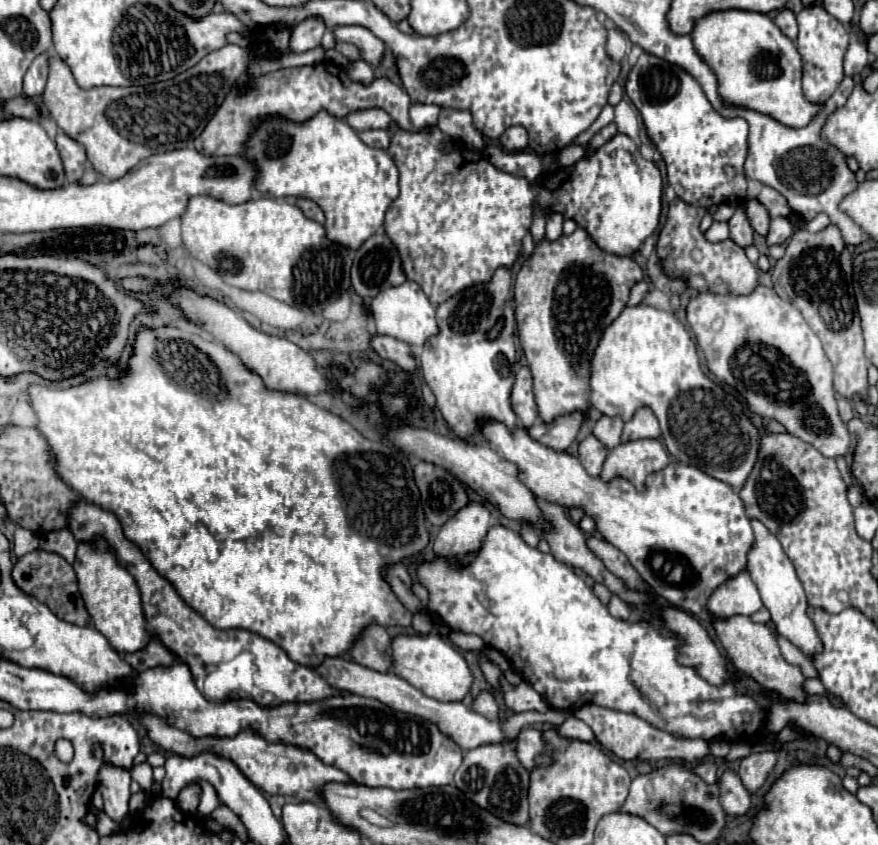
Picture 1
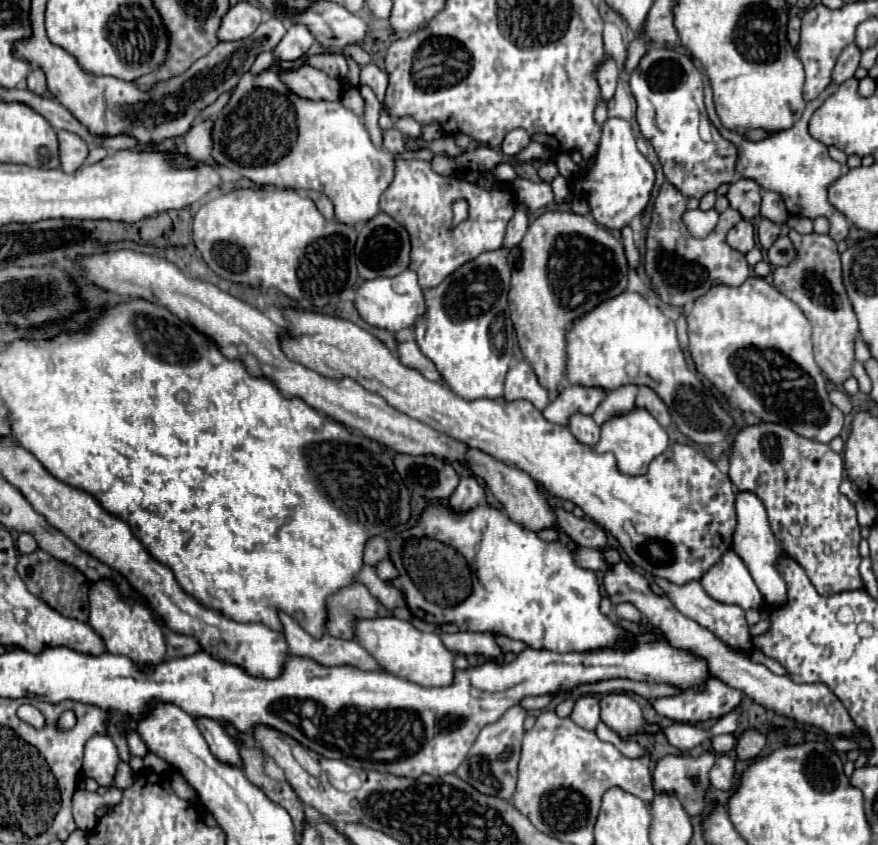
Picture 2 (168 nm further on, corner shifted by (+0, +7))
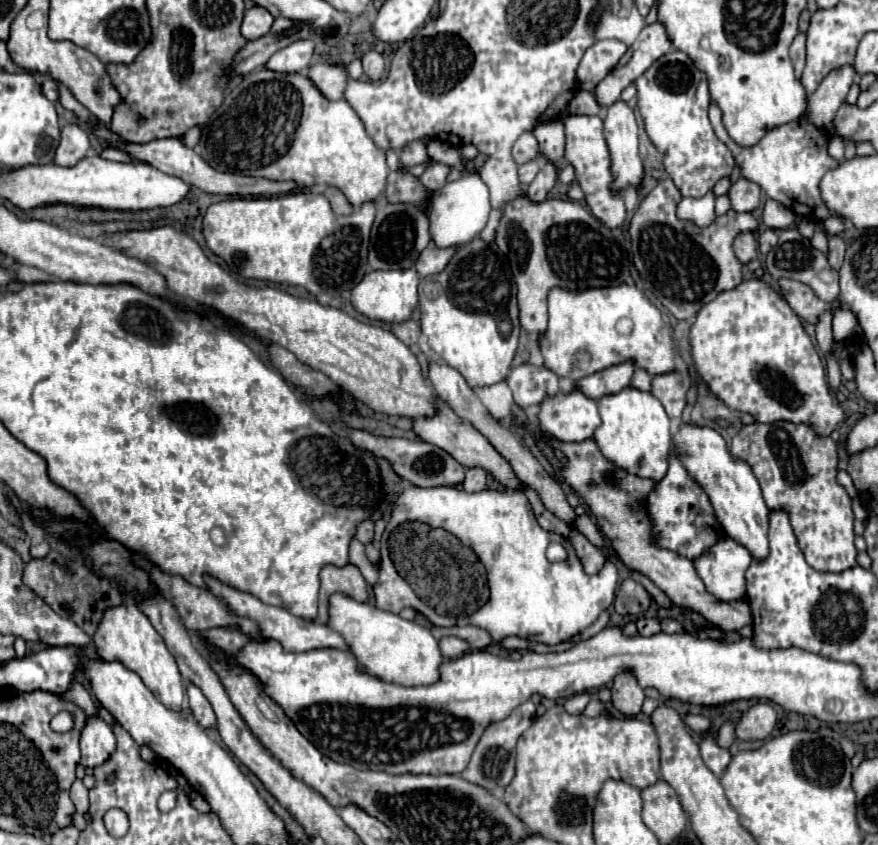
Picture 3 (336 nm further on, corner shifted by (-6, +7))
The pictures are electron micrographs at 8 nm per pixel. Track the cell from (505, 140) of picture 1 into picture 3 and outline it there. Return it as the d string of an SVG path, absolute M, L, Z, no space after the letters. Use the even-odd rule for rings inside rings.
M524 132L512 146L512 158L516 164L524 164L524 162L530 162L530 160L536 160L540 154L540 148L538 148L538 140L532 132Z

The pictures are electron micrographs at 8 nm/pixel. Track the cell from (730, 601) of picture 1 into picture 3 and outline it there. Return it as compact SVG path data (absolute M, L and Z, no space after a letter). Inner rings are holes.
M724 536L716 546L694 558L694 568L706 590L720 600L740 600L746 596L746 570L752 562L750 552L736 540Z

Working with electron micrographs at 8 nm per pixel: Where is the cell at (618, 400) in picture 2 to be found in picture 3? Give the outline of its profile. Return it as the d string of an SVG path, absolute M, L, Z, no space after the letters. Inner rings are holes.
M636 368L634 378L632 378L632 386L638 390L650 390L650 382L652 382L652 376L644 368Z

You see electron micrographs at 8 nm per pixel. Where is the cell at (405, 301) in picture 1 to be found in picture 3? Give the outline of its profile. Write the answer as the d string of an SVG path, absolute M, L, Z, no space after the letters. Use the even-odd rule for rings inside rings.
M414 268L408 270L372 270L364 280L352 288L352 306L370 320L382 322L404 322L412 316L418 304L418 274Z

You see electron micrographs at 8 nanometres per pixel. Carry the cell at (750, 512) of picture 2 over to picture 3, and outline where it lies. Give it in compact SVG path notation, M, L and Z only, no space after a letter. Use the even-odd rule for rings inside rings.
M686 422L678 428L678 432L672 436L672 456L680 458L684 462L684 468L688 474L692 474L694 482L702 486L702 490L708 494L716 520L724 528L724 532L746 546L756 560L764 560L768 556L768 506L762 498L760 484L752 472L752 468L730 454L726 440L710 426L696 426L692 422Z

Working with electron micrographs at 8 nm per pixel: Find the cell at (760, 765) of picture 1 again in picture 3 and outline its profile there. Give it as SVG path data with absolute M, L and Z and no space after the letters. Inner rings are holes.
M770 704L750 706L736 724L736 738L740 740L764 740L776 724L776 710Z

